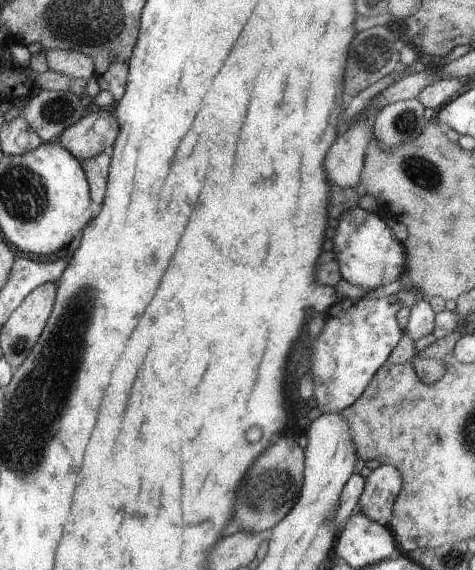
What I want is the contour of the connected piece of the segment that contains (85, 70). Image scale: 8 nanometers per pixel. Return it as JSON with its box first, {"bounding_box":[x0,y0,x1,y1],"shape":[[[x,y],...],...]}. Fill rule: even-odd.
{"bounding_box":[46,48,97,80],"shape":[[[59,48],[47,51],[46,55],[49,70],[86,80],[96,75],[97,66],[94,64],[94,58],[82,51]]]}

